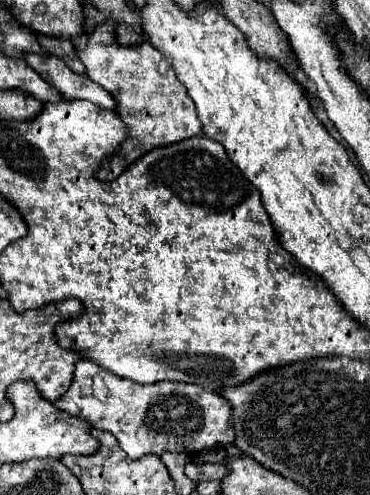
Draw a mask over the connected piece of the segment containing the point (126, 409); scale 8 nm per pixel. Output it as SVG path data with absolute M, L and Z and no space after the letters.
M86 359L76 363L70 389L54 405L72 417L88 421L96 429L112 433L130 459L140 459L148 453L162 455L166 451L194 455L204 447L214 447L216 443L216 447L226 447L234 441L230 403L218 393L174 381L142 385L122 379Z

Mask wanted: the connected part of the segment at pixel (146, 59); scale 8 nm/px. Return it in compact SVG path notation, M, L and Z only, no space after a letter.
M92 35L86 41L86 47L82 51L76 51L76 55L86 67L86 77L90 77L114 97L116 113L126 125L126 139L122 141L118 151L112 153L112 157L102 161L96 179L110 181L146 151L172 145L200 133L202 125L198 121L190 95L184 91L184 85L178 81L172 67L168 67L168 71L160 71L164 55L150 41L124 47L118 43L100 43Z

